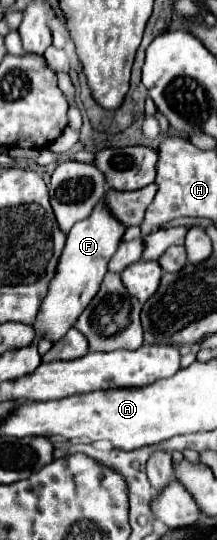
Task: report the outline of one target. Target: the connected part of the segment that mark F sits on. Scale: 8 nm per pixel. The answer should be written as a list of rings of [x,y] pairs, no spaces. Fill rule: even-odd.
[[[98,202],[94,212],[86,220],[80,220],[72,226],[72,230],[66,236],[64,252],[60,254],[60,260],[56,266],[56,276],[52,278],[48,286],[48,294],[44,296],[38,308],[36,320],[32,324],[36,334],[40,334],[50,342],[58,342],[74,326],[78,316],[84,312],[86,304],[96,296],[100,282],[108,272],[106,268],[108,260],[116,252],[124,230],[126,228],[112,218],[104,202]]]

